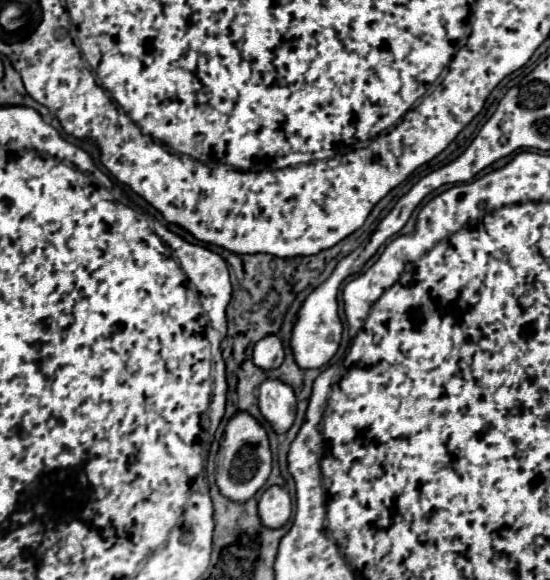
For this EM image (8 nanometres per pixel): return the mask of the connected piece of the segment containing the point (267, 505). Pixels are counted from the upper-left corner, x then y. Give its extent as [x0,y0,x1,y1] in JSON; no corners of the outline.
[259,486,291,528]

